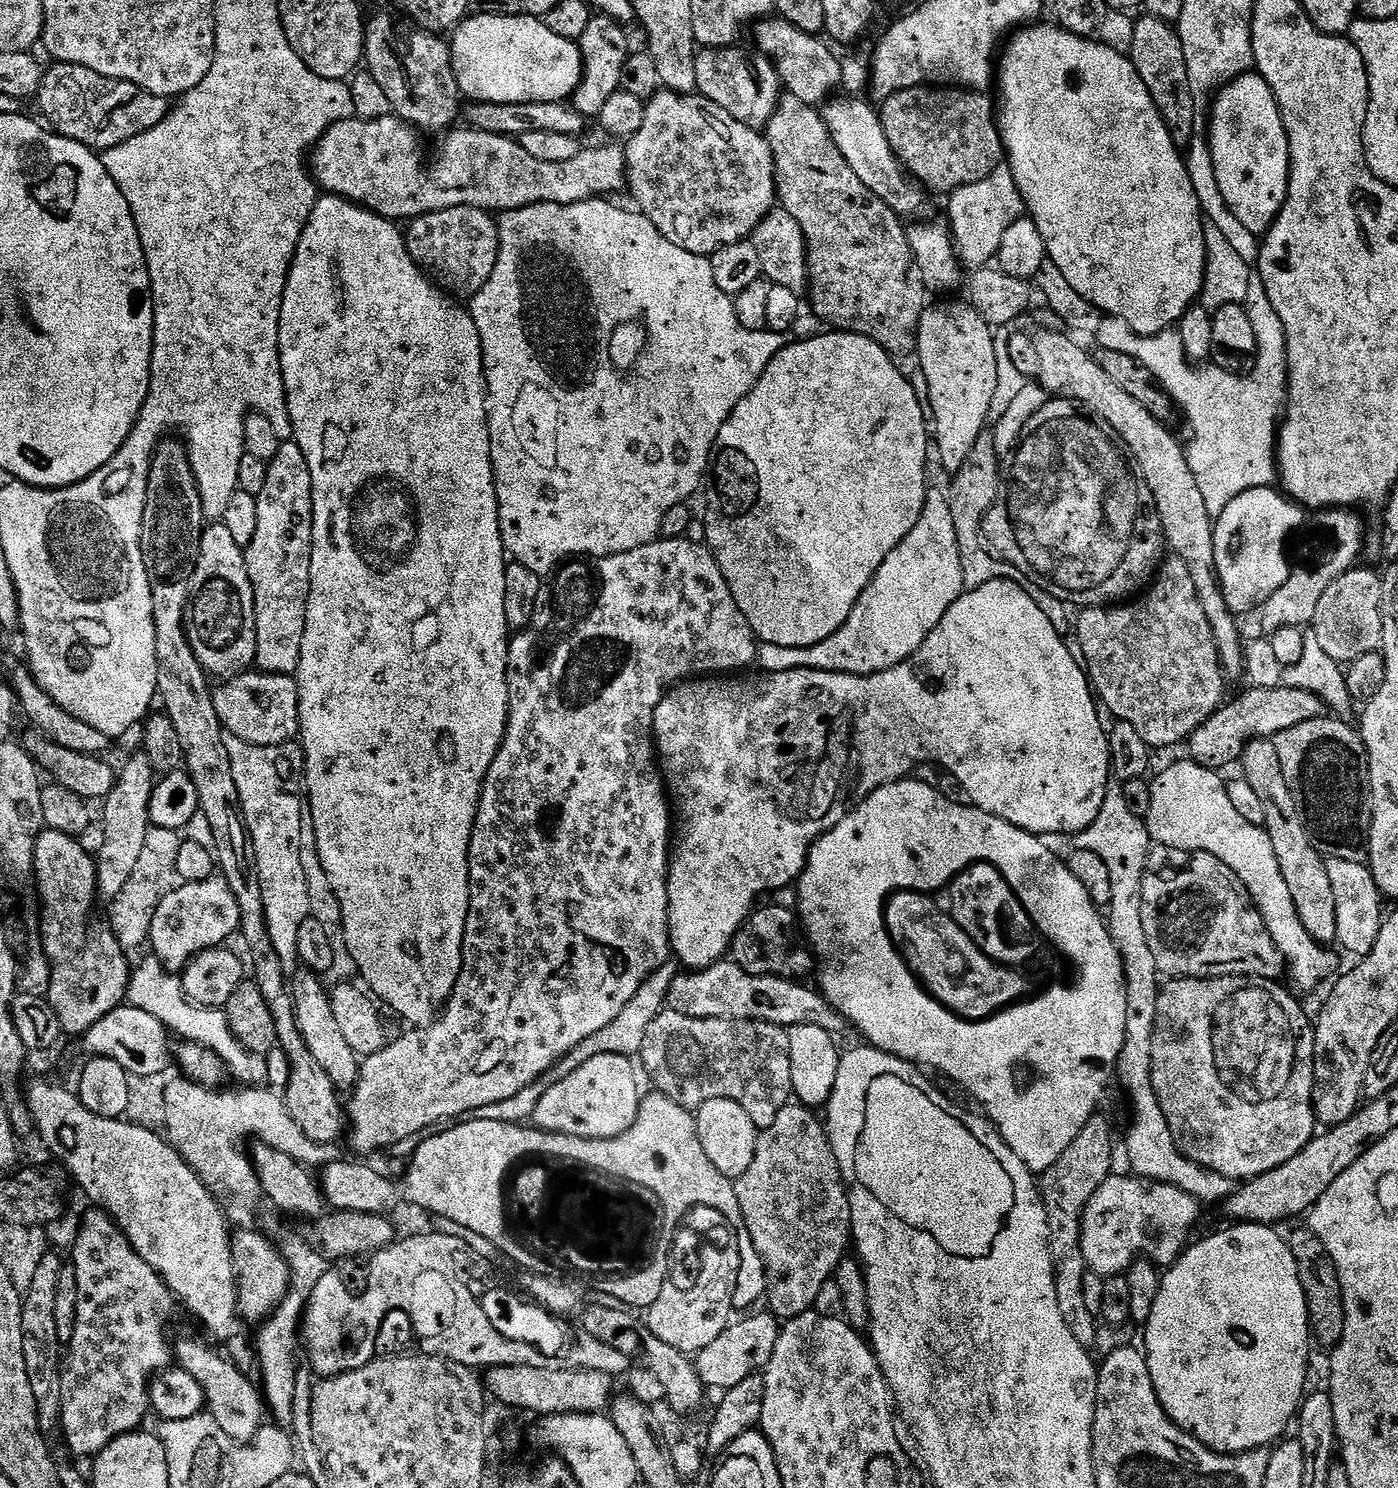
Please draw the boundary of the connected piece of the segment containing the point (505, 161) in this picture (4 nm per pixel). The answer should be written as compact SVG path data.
M395 114L375 118L353 118L334 122L316 142L310 153L312 179L329 196L341 196L352 204L369 208L393 222L411 222L428 212L450 210L454 206L474 206L483 212L503 214L515 212L531 204L573 204L583 200L608 198L611 192L623 193L628 171L623 147L616 142L604 142L601 148L585 147L567 162L541 162L534 154L522 150L519 139L480 132L471 126L456 126L443 137L432 165L424 165L421 133Z

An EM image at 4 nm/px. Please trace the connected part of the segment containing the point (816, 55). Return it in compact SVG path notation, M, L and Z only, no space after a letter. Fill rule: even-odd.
M779 16L764 17L753 25L755 47L772 60L785 91L807 105L825 103L841 82L841 59L828 48L821 37L806 33Z

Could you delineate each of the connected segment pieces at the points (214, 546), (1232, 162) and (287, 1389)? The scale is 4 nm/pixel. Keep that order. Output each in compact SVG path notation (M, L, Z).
M222 522L209 523L200 539L200 553L190 586L190 619L186 627L190 646L209 677L231 680L255 665L254 586L250 574L246 574L244 549L234 542L230 530L226 530Z
M1255 70L1233 77L1215 93L1212 102L1212 117L1208 120L1206 143L1214 164L1214 178L1218 180L1218 190L1230 214L1234 214L1234 218L1238 218L1238 222L1242 222L1242 226L1246 226L1250 234L1257 238L1263 237L1282 210L1288 193L1288 139L1278 102L1270 86Z
M296 1290L289 1291L284 1300L276 1307L275 1312L259 1325L258 1331L260 1331L260 1333L254 1336L254 1356L258 1361L258 1368L260 1364L261 1381L259 1380L259 1383L262 1385L262 1397L271 1419L273 1416L278 1423L284 1424L284 1426L291 1425L292 1422L292 1411L294 1410L294 1382L296 1381L294 1373L298 1366L298 1361L296 1361L296 1348L298 1352L298 1335L302 1330L302 1317L305 1307L305 1293L303 1291L301 1293L296 1292Z

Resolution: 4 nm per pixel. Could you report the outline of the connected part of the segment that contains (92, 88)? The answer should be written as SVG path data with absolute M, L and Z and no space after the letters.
M56 62L51 66L53 68L45 71L40 83L39 115L47 121L51 131L74 142L82 142L82 146L93 150L122 146L122 142L130 142L130 138L138 138L138 134L154 130L154 126L169 114L169 97L150 94L150 90L142 90L134 86L134 82L106 78L77 64Z

